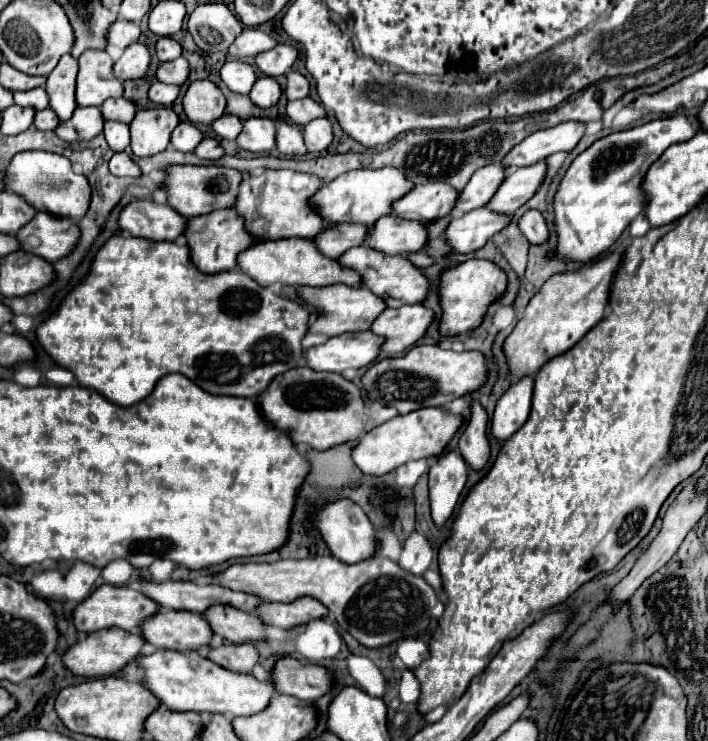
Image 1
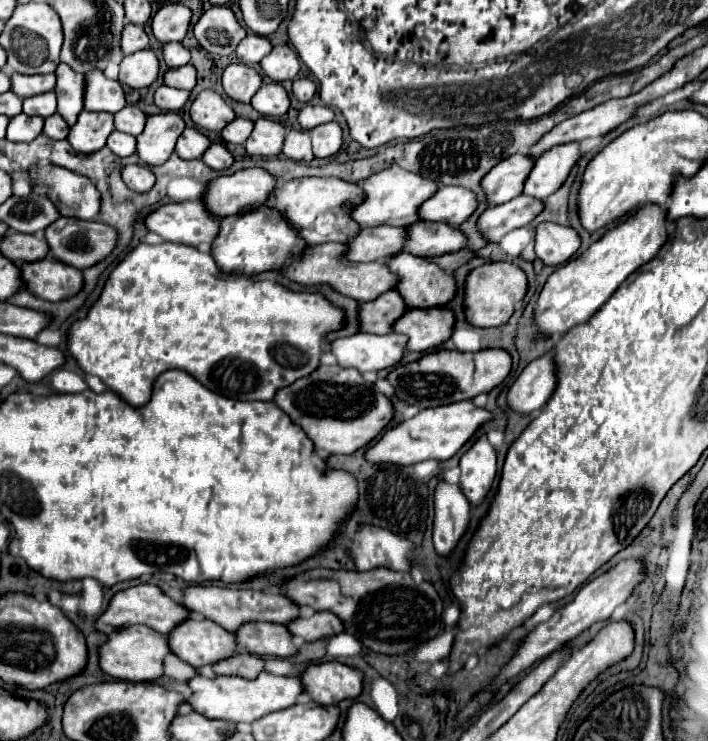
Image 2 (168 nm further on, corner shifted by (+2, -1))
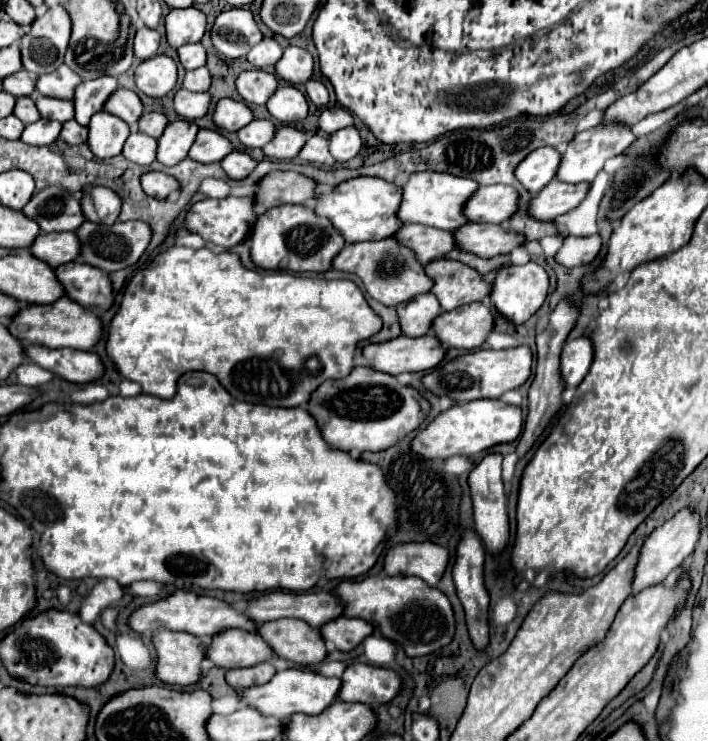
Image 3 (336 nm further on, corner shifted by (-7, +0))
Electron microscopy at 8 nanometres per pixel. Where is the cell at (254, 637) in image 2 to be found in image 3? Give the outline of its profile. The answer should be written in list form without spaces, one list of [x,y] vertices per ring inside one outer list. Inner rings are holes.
[[[277,619],[261,623],[255,631],[269,643],[275,655],[297,665],[317,665],[325,659],[325,641],[317,629],[299,619]]]

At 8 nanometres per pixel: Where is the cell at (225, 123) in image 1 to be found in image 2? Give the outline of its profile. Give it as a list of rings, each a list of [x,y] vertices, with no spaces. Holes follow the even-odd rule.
[[[236,118],[234,122],[230,122],[224,130],[222,130],[222,138],[226,142],[232,142],[232,144],[244,144],[248,140],[248,136],[252,134],[252,128],[254,128],[254,122],[252,120],[246,120],[246,118]]]

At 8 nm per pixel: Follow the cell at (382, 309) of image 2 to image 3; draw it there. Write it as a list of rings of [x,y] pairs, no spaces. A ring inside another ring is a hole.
[[[423,293],[397,307],[397,317],[403,335],[421,337],[429,331],[431,321],[441,313],[441,305],[433,293]]]

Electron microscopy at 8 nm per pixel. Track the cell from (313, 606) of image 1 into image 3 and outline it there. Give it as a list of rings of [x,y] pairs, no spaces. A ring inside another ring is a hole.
[[[337,617],[325,623],[323,627],[319,627],[319,631],[325,641],[331,641],[341,651],[355,649],[361,643],[361,639],[371,635],[369,625],[365,621],[349,619],[349,617]]]

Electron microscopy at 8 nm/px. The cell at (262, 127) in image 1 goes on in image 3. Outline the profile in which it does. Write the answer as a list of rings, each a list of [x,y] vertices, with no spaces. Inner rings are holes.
[[[291,125],[277,127],[275,137],[263,147],[263,153],[271,159],[293,159],[305,145],[307,135]]]

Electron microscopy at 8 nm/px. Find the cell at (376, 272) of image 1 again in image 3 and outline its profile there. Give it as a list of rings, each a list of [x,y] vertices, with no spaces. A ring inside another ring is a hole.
[[[433,259],[425,265],[425,273],[433,281],[431,293],[445,311],[461,305],[483,301],[489,295],[489,281],[475,269],[451,259]]]

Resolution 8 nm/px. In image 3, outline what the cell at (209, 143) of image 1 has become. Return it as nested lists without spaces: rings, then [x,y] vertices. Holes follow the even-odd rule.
[[[231,151],[223,161],[221,161],[221,167],[225,169],[225,173],[231,177],[231,179],[243,179],[247,177],[253,169],[255,169],[255,161],[247,155],[247,153],[241,153],[241,151]]]

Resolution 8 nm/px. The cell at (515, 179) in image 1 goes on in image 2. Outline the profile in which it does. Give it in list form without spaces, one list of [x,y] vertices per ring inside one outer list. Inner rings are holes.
[[[578,142],[560,144],[544,152],[536,160],[534,170],[530,172],[524,184],[524,194],[540,198],[540,200],[548,198],[566,182],[570,170],[578,164],[580,158],[582,158],[582,152]]]

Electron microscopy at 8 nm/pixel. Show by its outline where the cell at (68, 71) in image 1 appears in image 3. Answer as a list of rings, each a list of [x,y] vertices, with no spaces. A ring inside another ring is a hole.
[[[99,77],[93,81],[83,81],[77,89],[75,89],[75,119],[81,125],[87,125],[91,115],[99,109],[103,109],[105,99],[109,99],[109,95],[117,89],[117,79],[113,77]]]

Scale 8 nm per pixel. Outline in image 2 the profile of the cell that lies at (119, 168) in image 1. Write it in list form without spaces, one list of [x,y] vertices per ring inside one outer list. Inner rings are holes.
[[[130,164],[128,168],[124,168],[122,180],[134,192],[148,192],[156,184],[156,176],[150,172],[150,168],[138,164]]]

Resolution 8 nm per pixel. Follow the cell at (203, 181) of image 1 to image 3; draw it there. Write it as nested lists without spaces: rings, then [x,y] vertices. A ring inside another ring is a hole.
[[[271,171],[257,183],[253,203],[255,211],[267,211],[283,203],[305,203],[315,197],[315,183],[295,171]]]

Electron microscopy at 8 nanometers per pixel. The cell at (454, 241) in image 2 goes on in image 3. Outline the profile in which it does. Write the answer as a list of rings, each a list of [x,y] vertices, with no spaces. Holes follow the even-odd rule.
[[[465,223],[453,231],[453,239],[457,239],[457,249],[473,253],[477,257],[495,257],[499,253],[509,253],[523,243],[521,235],[505,231],[501,225],[489,223]]]

